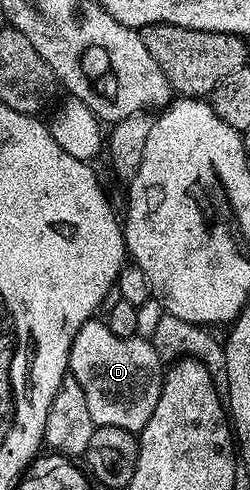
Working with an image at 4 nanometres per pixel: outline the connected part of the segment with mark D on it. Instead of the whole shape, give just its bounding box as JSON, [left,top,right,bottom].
[68,318,163,434]

